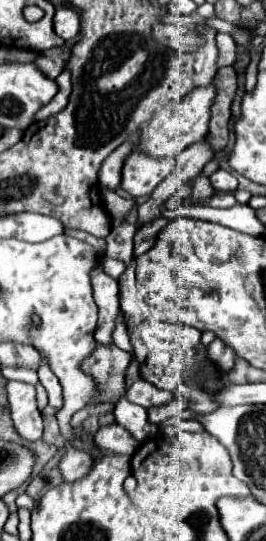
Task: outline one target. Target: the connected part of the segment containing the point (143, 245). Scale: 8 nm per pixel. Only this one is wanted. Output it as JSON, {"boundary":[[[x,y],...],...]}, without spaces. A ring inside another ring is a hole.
{"boundary":[[[156,217],[156,219],[152,219],[152,221],[148,221],[146,225],[140,225],[140,227],[136,229],[136,235],[134,235],[134,255],[136,255],[136,257],[142,255],[142,253],[146,253],[148,247],[154,245],[156,235],[160,233],[162,225],[166,225],[166,223],[168,223],[168,219]]]}

